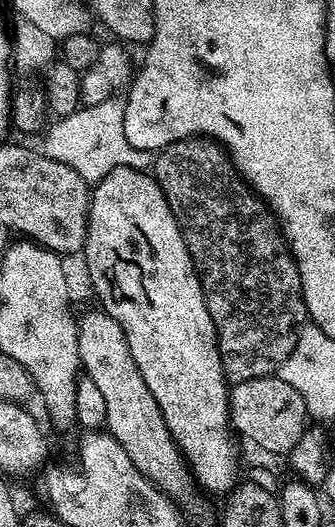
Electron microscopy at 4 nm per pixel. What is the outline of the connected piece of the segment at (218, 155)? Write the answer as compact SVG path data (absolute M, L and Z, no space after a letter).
M188 137L171 143L158 152L153 159L153 174L157 185L161 187L161 193L165 193L165 201L169 201L169 209L173 209L173 217L177 217L177 225L185 237L185 245L189 249L189 257L195 266L195 273L199 276L199 284L203 290L203 296L209 309L209 317L215 326L215 340L219 342L219 356L223 366L223 376L228 384L234 385L241 381L253 381L266 375L274 375L281 365L285 365L285 357L293 353L293 345L297 345L299 330L308 322L307 306L303 300L301 289L301 277L295 264L295 258L291 256L291 250L287 247L287 240L283 238L279 230L279 221L271 208L263 202L263 199L252 189L251 184L243 180L239 170L231 162L226 151L213 139L206 137Z

